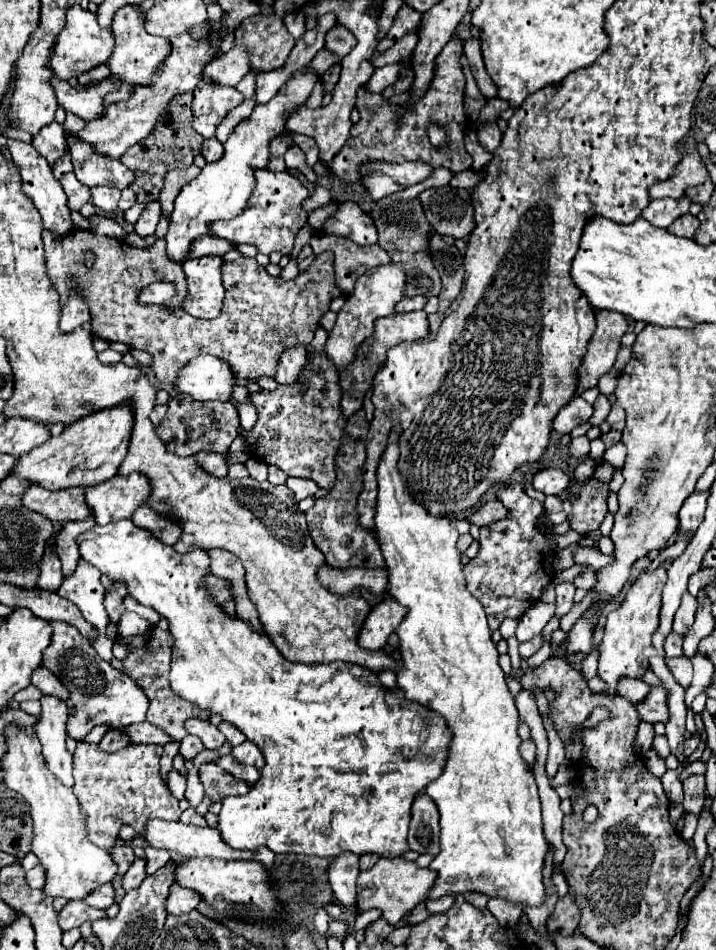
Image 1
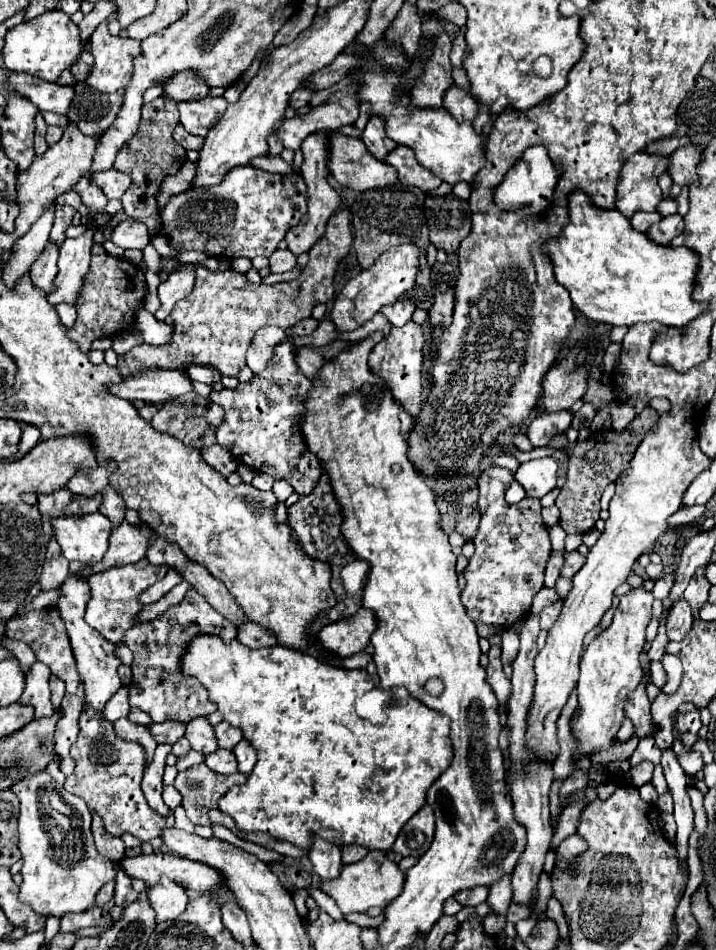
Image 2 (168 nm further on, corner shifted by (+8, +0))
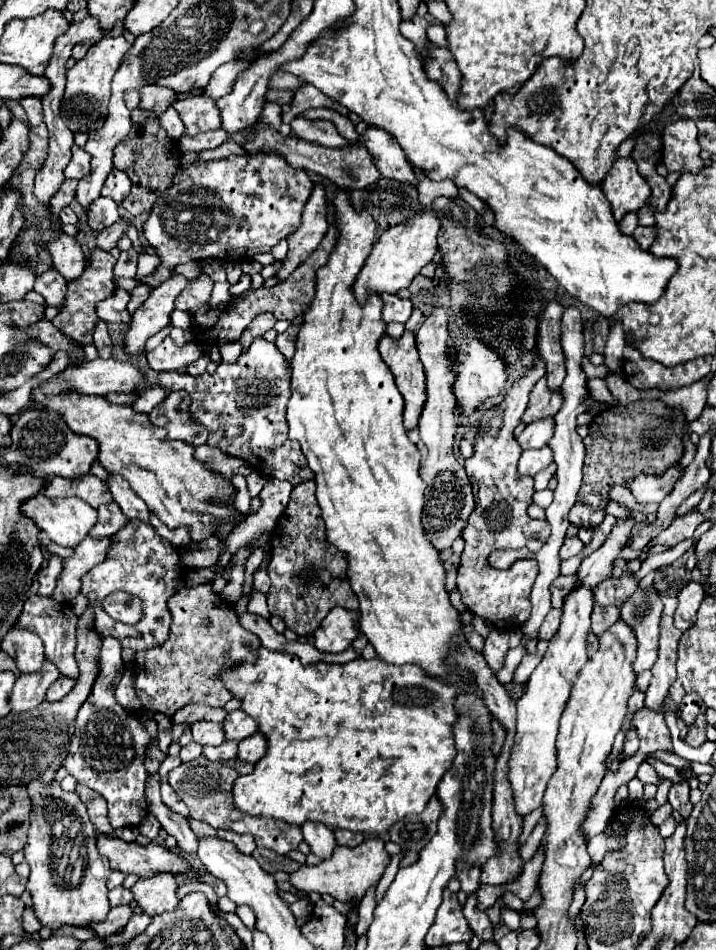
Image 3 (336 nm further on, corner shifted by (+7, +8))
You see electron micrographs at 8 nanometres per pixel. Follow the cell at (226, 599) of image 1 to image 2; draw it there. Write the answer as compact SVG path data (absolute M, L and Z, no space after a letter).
M193 588L177 606L171 606L151 622L133 626L125 634L125 642L135 654L135 660L131 664L133 676L129 684L129 704L147 712L153 722L189 722L199 716L207 718L217 710L213 702L209 704L205 688L197 682L197 678L181 674L181 654L197 634L217 634L225 642L231 642L233 638L237 638L237 626L225 620L217 610L213 610L209 602L205 602L205 598L201 598L201 594L197 594L197 590Z

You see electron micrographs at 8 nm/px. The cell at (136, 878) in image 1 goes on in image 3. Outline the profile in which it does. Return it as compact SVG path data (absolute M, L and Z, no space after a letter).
M118 886L118 888L114 888L114 890L110 890L108 892L108 900L110 900L110 904L112 906L120 906L120 904L130 904L132 902L132 892L128 890L128 888L124 888L124 886Z

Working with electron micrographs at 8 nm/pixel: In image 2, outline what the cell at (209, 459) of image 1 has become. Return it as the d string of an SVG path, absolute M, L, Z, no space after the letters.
M213 444L211 448L203 448L201 454L203 454L203 460L209 466L213 466L217 472L221 472L223 476L229 476L239 466L239 462L233 458L233 454L229 458L229 450L225 450L225 446L219 446L219 444Z

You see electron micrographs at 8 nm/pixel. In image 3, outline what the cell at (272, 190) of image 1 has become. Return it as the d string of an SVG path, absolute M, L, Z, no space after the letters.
M258 152L254 156L228 156L224 160L212 160L212 162L206 162L206 164L180 168L178 174L174 176L172 186L158 198L158 204L154 204L154 208L150 212L150 218L144 222L144 236L150 240L150 246L154 246L158 250L158 256L162 258L162 264L158 266L158 270L152 276L144 278L142 282L146 282L152 288L156 288L158 284L162 284L164 280L168 280L172 276L172 268L176 268L178 264L190 262L190 260L202 260L202 258L218 258L218 260L238 260L240 258L240 260L248 260L258 252L270 252L272 246L276 246L280 238L286 238L288 234L292 234L300 226L302 208L304 208L306 200L310 198L310 192L312 192L312 180L308 178L308 174L304 170L300 170L300 168L292 168L290 164L284 162L282 156L276 156L276 154Z

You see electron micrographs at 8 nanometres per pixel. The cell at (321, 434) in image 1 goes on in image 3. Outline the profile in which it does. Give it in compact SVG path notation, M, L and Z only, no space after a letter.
M256 338L250 350L240 354L236 364L222 362L214 374L204 376L204 382L202 376L180 372L160 372L158 380L168 390L190 392L190 412L210 430L210 446L218 446L220 450L226 450L226 454L244 458L254 470L268 478L288 480L294 486L314 478L298 442L288 438L286 404L292 394L290 362L272 342Z

